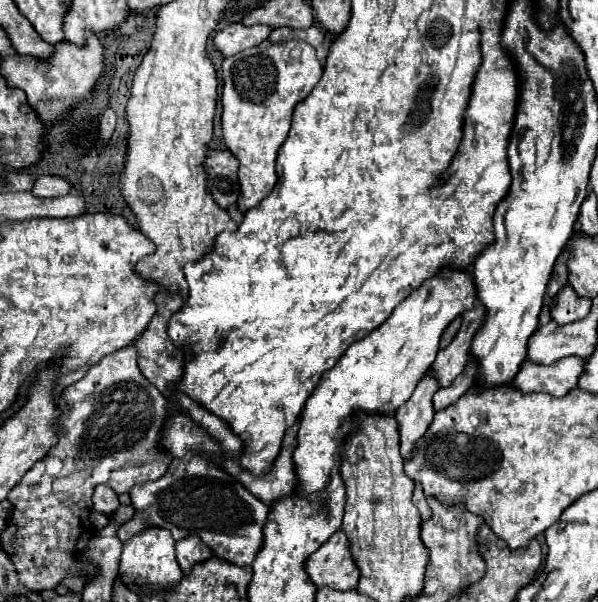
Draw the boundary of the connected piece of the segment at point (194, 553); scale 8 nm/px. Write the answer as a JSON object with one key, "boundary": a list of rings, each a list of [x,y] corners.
{"boundary":[[[195,535],[181,539],[181,541],[175,545],[175,549],[177,549],[177,561],[179,561],[179,567],[181,567],[183,575],[189,575],[195,563],[203,563],[203,561],[207,561],[209,557],[215,555],[215,553],[213,553],[201,539],[197,539]]]}

